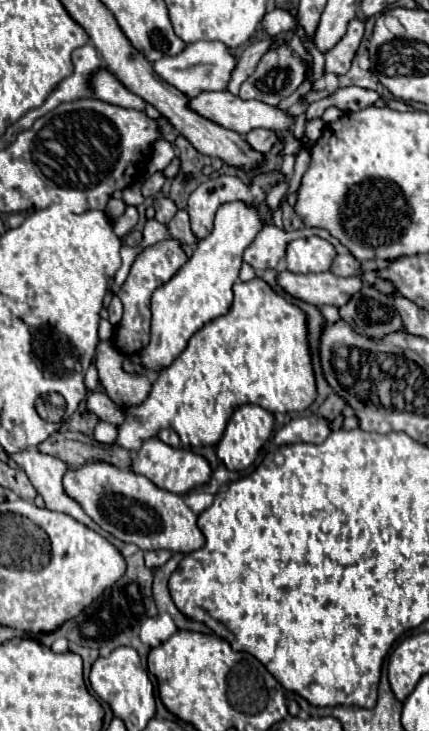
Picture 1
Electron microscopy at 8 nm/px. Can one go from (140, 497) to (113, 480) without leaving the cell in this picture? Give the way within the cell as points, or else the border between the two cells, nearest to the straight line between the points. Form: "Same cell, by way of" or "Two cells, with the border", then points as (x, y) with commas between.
Same cell, by way of (127, 489)

